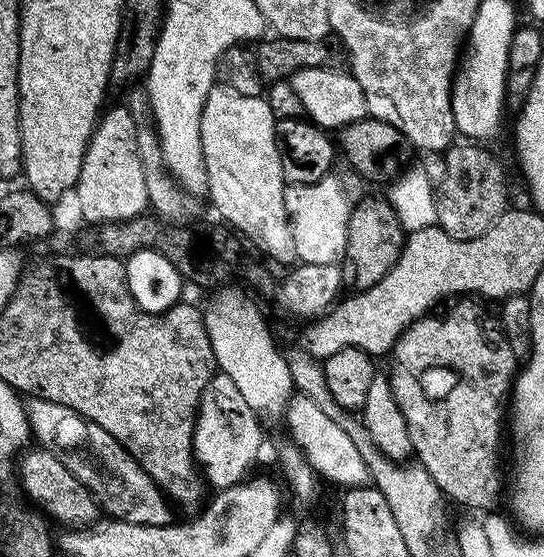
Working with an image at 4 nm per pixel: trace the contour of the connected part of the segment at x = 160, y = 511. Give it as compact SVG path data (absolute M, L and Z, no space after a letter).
M31 398L25 408L33 438L77 477L111 520L153 527L165 527L171 522L171 504L162 488L100 425L47 399Z

